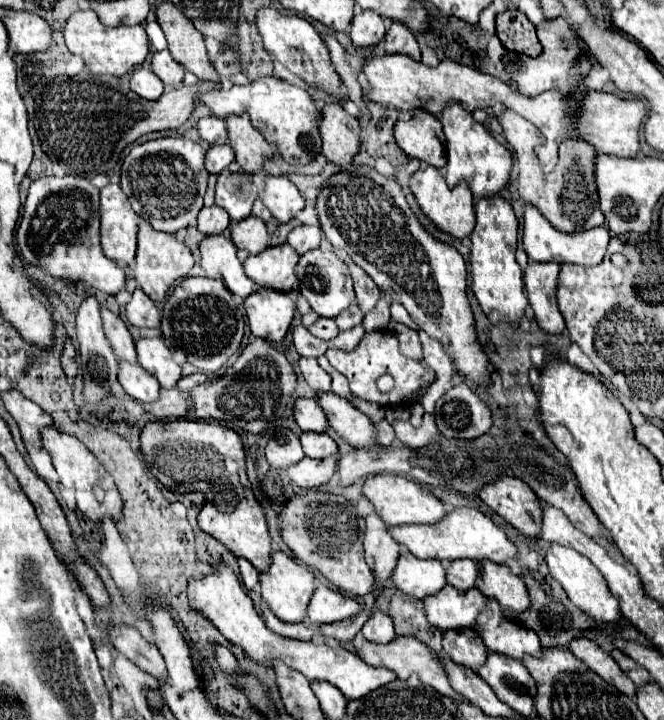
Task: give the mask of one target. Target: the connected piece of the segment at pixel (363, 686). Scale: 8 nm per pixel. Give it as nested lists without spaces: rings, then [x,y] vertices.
[[[219,565],[209,575],[201,579],[189,579],[187,587],[189,605],[197,609],[203,617],[207,617],[219,633],[231,641],[233,645],[239,645],[253,661],[261,665],[269,665],[271,659],[285,661],[291,669],[301,671],[309,681],[329,681],[335,685],[347,699],[361,699],[369,691],[387,685],[397,675],[385,667],[371,667],[363,663],[355,653],[343,649],[343,647],[329,647],[329,645],[317,645],[313,641],[299,641],[299,639],[287,639],[267,629],[263,617],[257,615],[251,597],[241,589],[235,573],[227,565]]]

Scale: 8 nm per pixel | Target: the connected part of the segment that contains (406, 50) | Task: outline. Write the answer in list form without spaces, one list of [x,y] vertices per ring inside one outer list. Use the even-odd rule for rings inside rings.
[[[393,23],[385,35],[385,53],[409,55],[415,61],[421,61],[421,51],[417,37],[401,23]]]

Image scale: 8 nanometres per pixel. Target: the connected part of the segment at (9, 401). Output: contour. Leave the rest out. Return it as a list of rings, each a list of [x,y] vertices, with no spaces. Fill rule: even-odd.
[[[11,389],[1,393],[5,409],[13,415],[13,419],[17,421],[23,441],[29,441],[33,445],[41,445],[41,429],[45,425],[53,425],[53,419],[47,411],[43,411],[37,403],[29,401],[27,397],[23,397],[19,391]]]

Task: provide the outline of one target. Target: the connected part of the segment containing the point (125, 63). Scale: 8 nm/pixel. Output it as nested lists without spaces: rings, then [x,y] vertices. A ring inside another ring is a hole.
[[[75,11],[65,25],[65,43],[67,49],[75,55],[79,55],[85,65],[91,69],[91,73],[99,75],[115,75],[121,77],[125,73],[131,73],[135,67],[139,67],[147,53],[149,53],[149,39],[141,25],[119,25],[119,27],[105,27],[101,25],[95,11]]]

